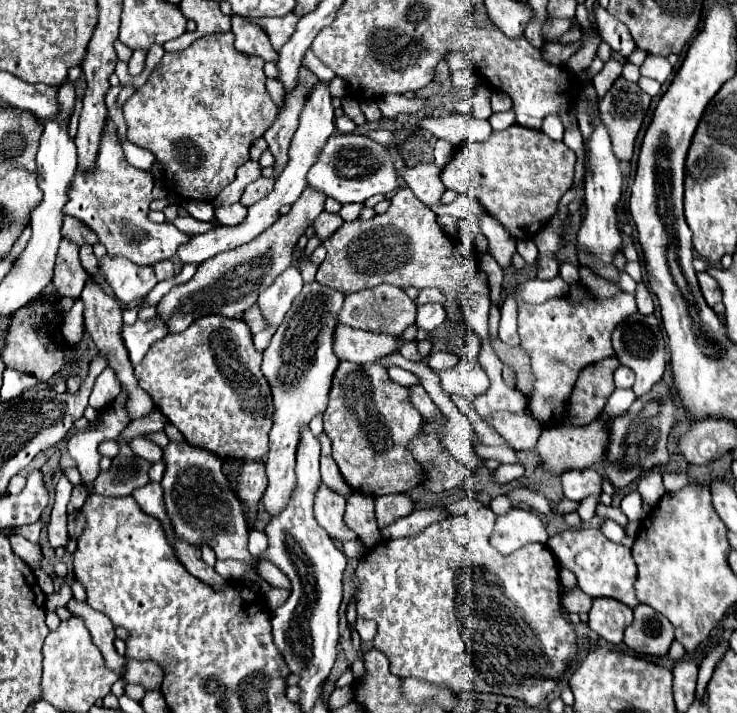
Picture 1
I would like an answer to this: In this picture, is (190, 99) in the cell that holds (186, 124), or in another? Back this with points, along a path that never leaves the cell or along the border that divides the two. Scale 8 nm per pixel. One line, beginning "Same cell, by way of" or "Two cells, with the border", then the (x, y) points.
Same cell, by way of (184, 109)

